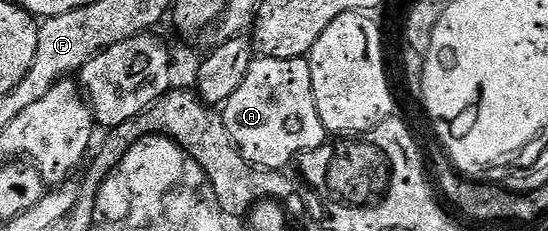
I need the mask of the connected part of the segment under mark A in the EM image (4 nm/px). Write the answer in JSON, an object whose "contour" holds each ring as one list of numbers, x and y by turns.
{"contour":[[305,57,254,58,247,69,247,77,243,77,243,85,239,85,239,89,235,89,235,93,231,93,231,97,223,105,223,118,227,125,227,133,231,133,233,144,237,146,242,157,254,167,263,167,267,171,288,168,287,165,292,159,294,162,303,152,315,149,327,141,327,132,315,105,309,60]]}

